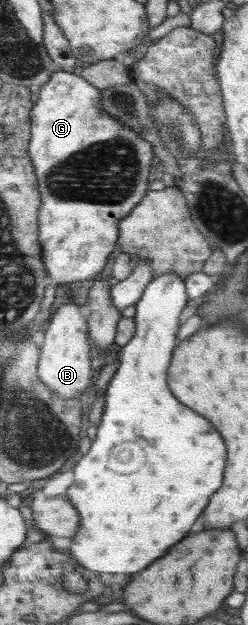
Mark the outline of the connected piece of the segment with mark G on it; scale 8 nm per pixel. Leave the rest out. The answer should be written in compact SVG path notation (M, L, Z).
M57 70L47 83L44 83L39 92L39 99L32 107L30 113L31 120L31 137L29 141L28 154L35 166L35 175L38 181L38 188L41 196L41 206L38 211L39 222L39 239L42 245L42 260L45 263L45 269L49 273L49 277L53 279L51 285L65 285L72 281L85 281L94 279L107 268L108 259L117 253L119 222L127 217L131 210L139 205L139 202L145 197L149 189L149 170L154 151L151 145L147 143L138 133L131 131L127 126L120 124L118 119L111 117L99 107L100 91L85 81L81 76L65 70Z

